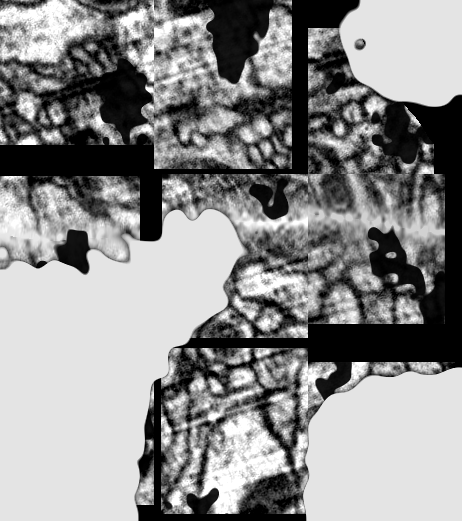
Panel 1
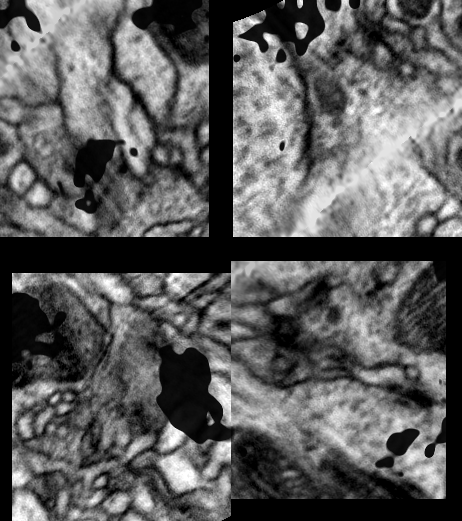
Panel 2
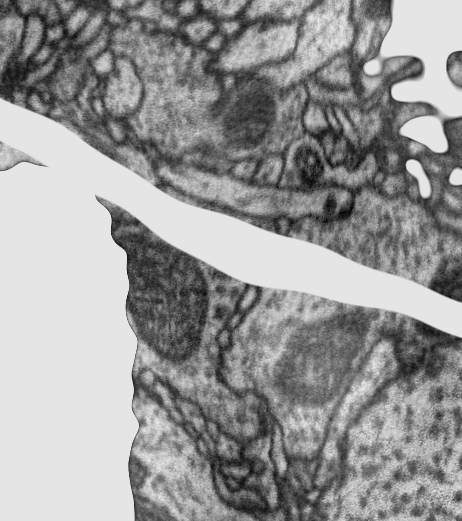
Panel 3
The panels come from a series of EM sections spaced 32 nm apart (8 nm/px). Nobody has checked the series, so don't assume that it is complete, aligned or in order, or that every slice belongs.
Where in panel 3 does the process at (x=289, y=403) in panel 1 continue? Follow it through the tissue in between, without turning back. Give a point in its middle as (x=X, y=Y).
(x=336, y=72)

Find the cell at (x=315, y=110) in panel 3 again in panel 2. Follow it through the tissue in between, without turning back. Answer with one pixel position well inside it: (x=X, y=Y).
(x=12, y=111)

